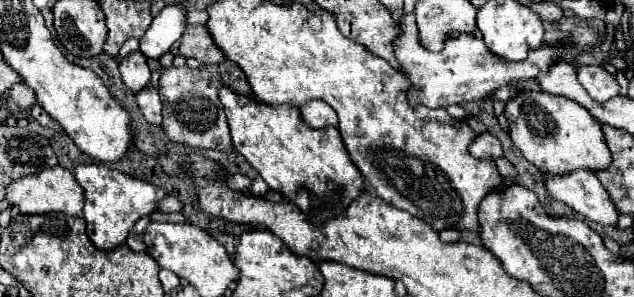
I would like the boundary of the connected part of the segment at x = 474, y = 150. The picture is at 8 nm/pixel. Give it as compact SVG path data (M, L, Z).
M490 132L480 134L472 144L470 144L470 154L472 156L492 156L492 158L500 158L502 156L502 144L496 136L492 136Z

